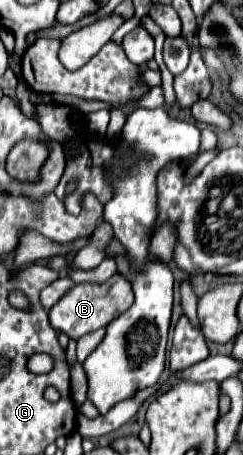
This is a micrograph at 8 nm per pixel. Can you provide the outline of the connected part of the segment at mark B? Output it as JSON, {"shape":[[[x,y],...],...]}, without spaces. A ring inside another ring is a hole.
{"shape":[[[115,274],[111,280],[107,280],[101,286],[91,286],[91,284],[75,284],[51,310],[49,310],[49,320],[51,326],[57,332],[67,334],[73,340],[79,340],[81,336],[105,328],[111,320],[115,320],[117,316],[121,316],[131,304],[133,304],[135,296],[131,290],[131,284],[121,276]]]}

